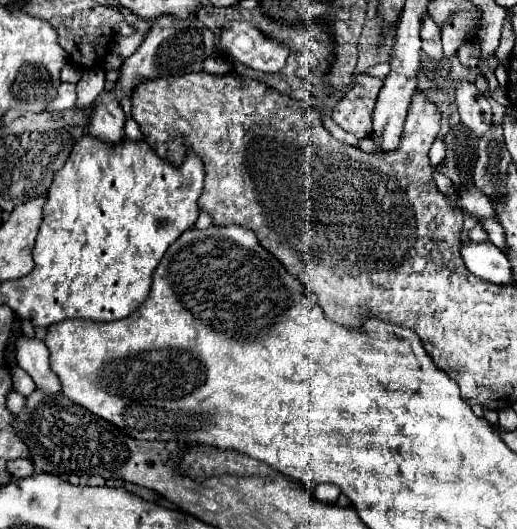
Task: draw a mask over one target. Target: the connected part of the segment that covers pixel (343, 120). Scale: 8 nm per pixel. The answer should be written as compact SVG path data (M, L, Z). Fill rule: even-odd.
M367 73L357 75L353 87L335 105L333 121L357 139L367 137L371 133L371 111L381 85L383 81L377 77L369 77Z

